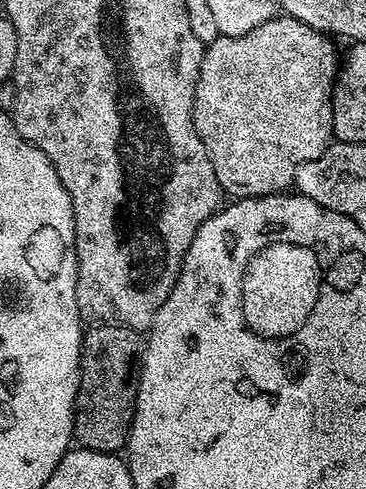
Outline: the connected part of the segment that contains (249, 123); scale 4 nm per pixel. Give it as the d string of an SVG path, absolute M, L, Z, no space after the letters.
M275 16L260 28L252 28L239 38L218 37L215 42L209 43L202 51L202 63L198 69L196 80L196 96L194 97L194 123L196 132L208 152L208 160L212 160L212 168L216 172L216 180L222 185L223 191L235 199L240 198L262 198L265 194L281 194L289 191L294 186L294 177L298 166L308 160L316 160L325 152L326 147L331 145L334 133L334 121L332 120L332 104L334 98L334 80L338 76L340 65L340 54L334 47L335 39L329 34L322 34L316 28L308 28L295 18Z

